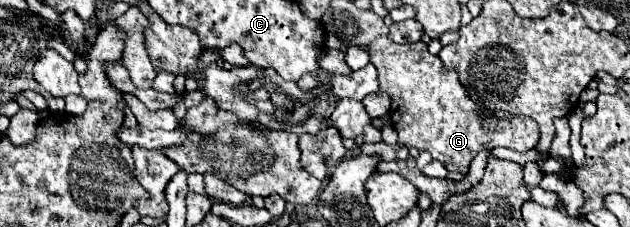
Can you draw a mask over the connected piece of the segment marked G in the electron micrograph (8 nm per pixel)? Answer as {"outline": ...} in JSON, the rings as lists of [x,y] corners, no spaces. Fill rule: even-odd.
{"outline":[[[380,36],[368,48],[370,62],[378,70],[380,90],[386,90],[392,96],[392,108],[388,114],[398,132],[398,142],[392,146],[383,142],[363,143],[360,146],[361,154],[380,154],[390,162],[396,158],[398,148],[416,146],[418,150],[430,152],[432,158],[442,162],[448,172],[466,174],[470,162],[480,150],[504,146],[510,150],[528,152],[536,146],[540,136],[532,120],[524,120],[524,116],[508,116],[506,112],[484,112],[476,108],[464,86],[458,82],[456,72],[446,70],[438,56],[428,52],[424,42],[400,46],[388,36]]]}

